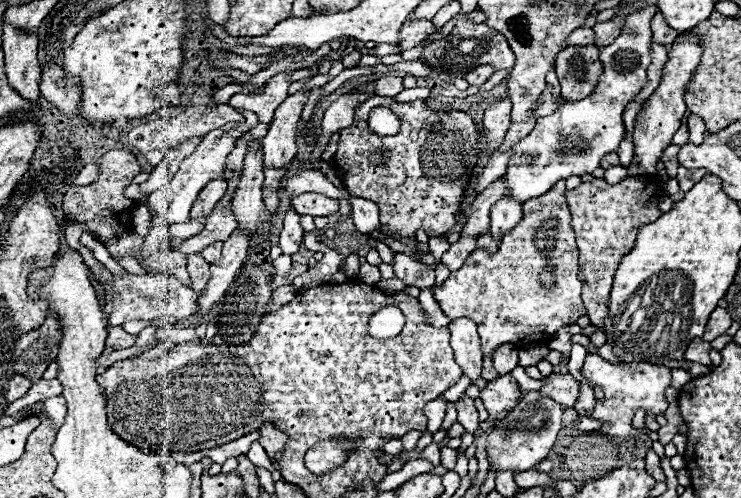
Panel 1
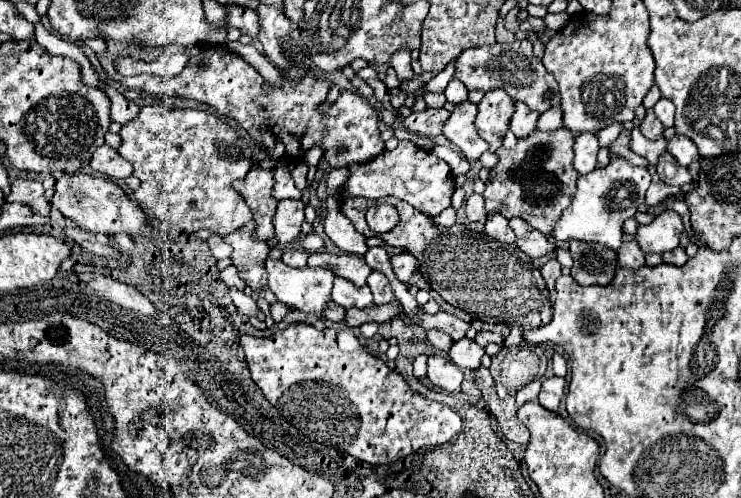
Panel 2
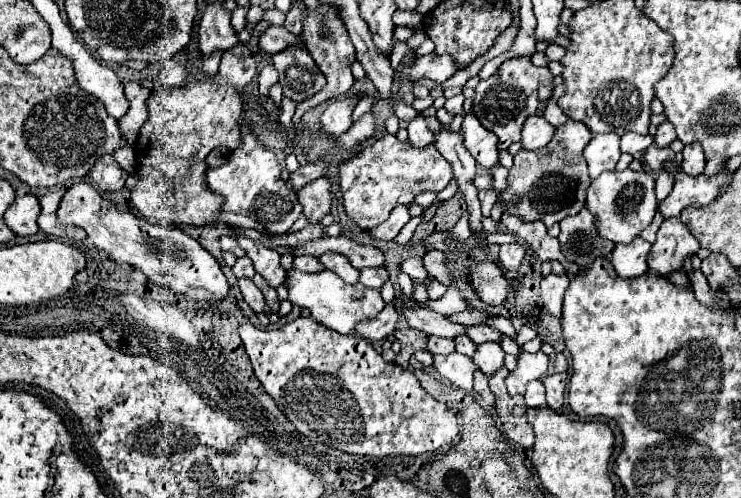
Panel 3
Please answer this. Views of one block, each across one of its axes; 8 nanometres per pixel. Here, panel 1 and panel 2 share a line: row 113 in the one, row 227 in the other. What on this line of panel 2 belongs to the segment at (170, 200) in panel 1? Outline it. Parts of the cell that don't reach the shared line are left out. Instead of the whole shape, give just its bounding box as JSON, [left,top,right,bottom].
[224,222,268,292]

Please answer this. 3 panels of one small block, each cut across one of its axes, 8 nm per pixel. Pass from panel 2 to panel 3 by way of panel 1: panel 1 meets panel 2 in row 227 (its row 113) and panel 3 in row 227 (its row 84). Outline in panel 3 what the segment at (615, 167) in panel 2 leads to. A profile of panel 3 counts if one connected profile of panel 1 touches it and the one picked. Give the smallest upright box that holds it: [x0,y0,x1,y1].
[586,168,658,244]

